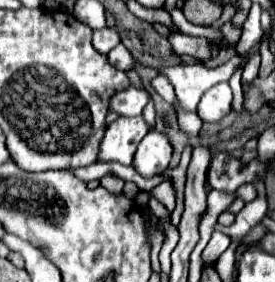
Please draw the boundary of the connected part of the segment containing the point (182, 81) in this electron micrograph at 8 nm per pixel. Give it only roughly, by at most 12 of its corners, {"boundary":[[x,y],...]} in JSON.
{"boundary":[[242,55],[206,69],[202,63],[162,71],[174,85],[180,105],[196,111],[200,97],[228,81]]}

